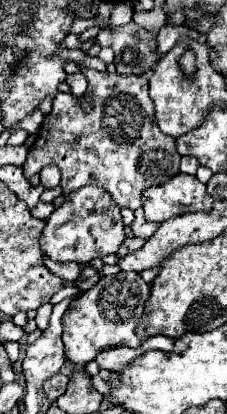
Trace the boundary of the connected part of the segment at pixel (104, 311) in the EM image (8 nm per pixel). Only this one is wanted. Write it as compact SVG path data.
M118 272L114 276L98 280L96 286L84 292L82 298L74 300L74 304L70 304L70 308L66 310L66 316L62 320L64 322L62 340L66 346L66 358L74 364L88 364L96 358L100 368L116 372L118 368L126 368L126 364L132 364L138 356L142 356L148 350L170 350L174 342L168 336L152 336L144 342L138 340L136 326L140 322L140 316L144 314L144 304L148 296L150 286L142 280L138 272Z

